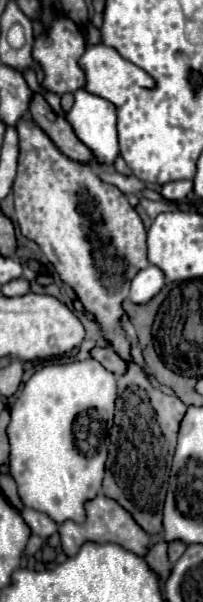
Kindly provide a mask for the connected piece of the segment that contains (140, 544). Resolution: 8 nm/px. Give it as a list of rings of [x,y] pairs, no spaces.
[[[98,494],[94,500],[90,500],[86,504],[86,514],[88,514],[88,518],[86,518],[84,524],[76,524],[76,522],[68,520],[68,522],[64,522],[60,526],[62,550],[66,552],[66,556],[74,556],[84,542],[98,542],[98,544],[112,542],[112,544],[118,544],[118,546],[134,552],[136,556],[142,556],[142,558],[150,550],[150,538],[148,538],[148,534],[134,522],[134,518],[118,502],[106,498],[104,494]]]

